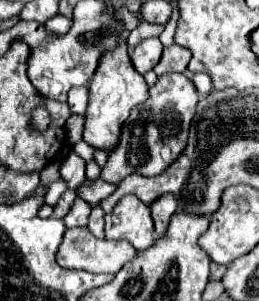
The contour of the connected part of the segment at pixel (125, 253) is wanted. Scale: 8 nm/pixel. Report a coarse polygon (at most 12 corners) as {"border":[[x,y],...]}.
{"border":[[67,229],[61,267],[113,275],[135,257],[129,241]]}

